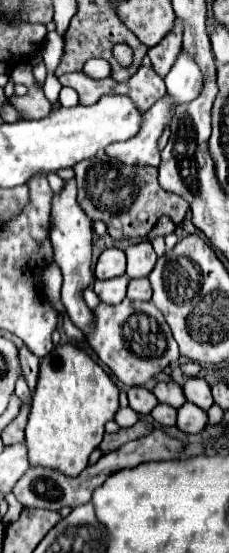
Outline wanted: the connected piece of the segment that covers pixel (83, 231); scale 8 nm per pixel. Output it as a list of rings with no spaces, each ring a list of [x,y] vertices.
[[[70,179],[66,181],[66,187],[60,195],[54,195],[52,201],[52,231],[50,231],[50,241],[54,247],[54,261],[60,265],[62,275],[64,275],[64,285],[62,285],[62,303],[72,319],[72,323],[82,329],[84,333],[92,331],[92,321],[94,315],[88,309],[88,305],[82,299],[82,291],[94,281],[92,275],[92,263],[90,263],[90,253],[92,253],[92,221],[86,217],[86,213],[78,207],[76,203],[76,181]]]

